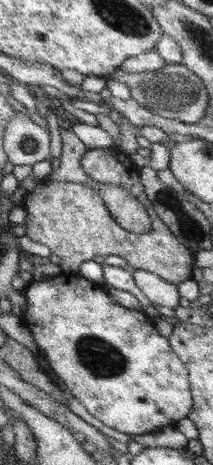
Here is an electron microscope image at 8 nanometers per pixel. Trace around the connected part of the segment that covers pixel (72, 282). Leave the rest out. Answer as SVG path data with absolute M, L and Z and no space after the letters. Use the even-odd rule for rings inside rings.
M59 271L51 278L27 284L24 292L25 298L27 298L27 311L22 316L24 323L33 334L44 359L48 361L51 371L61 379L60 381L66 386L66 389L73 397L78 399L86 407L87 412L91 413L92 417L95 417L95 419L98 419L107 427L130 436L156 433L161 428L174 426L180 420L187 418L189 412L192 412L195 399L192 398L191 375L188 373L188 367L180 361L172 347L169 347L170 341L167 341L165 337L161 337L155 331L155 327L151 325L151 321L143 315L143 311L139 313L139 311L127 309L120 303L114 302L109 297L108 292L101 288L101 285L87 280L87 278L83 278L77 273L67 274Z

